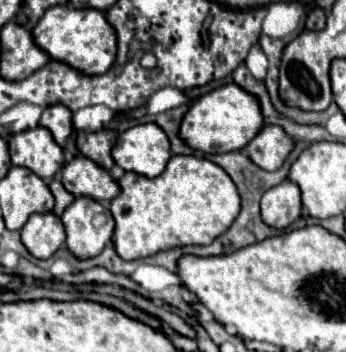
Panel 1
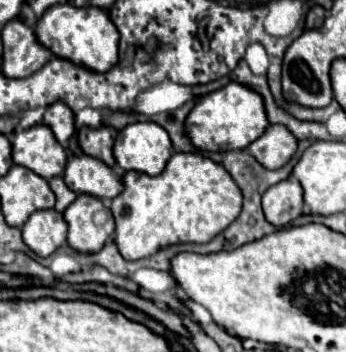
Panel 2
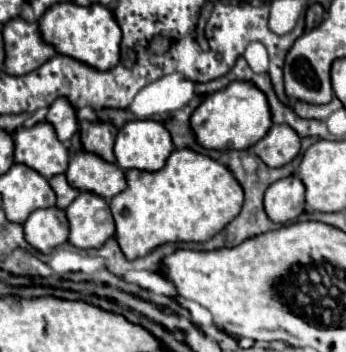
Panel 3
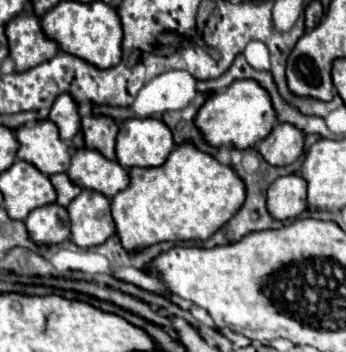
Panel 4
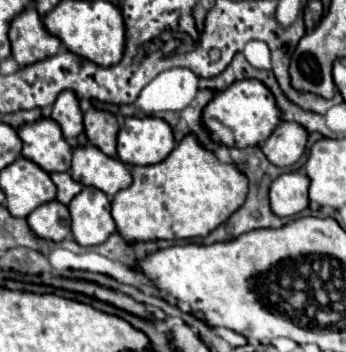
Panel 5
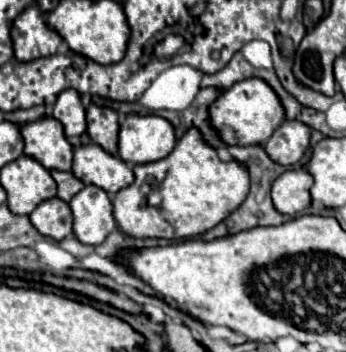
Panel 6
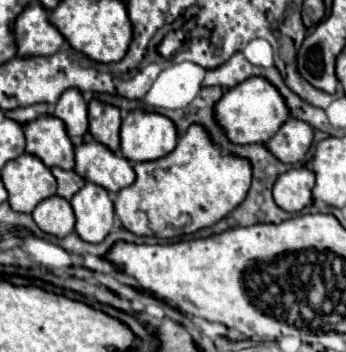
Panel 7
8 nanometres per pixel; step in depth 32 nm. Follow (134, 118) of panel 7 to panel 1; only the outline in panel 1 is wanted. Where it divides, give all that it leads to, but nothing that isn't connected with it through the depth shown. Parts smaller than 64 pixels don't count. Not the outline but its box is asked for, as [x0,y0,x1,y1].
[112,124,172,178]

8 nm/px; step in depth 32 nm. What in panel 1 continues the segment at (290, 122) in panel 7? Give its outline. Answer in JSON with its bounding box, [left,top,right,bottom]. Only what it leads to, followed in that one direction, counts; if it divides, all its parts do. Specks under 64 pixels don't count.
[246,126,292,170]

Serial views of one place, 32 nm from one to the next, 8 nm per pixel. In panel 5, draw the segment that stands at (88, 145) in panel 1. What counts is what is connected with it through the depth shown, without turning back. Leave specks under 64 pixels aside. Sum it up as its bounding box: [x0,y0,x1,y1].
[84,116,116,158]

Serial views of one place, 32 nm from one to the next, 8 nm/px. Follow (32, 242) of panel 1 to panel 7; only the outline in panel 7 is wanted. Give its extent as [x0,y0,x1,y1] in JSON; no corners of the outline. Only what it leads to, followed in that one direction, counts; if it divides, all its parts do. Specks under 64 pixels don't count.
[32,196,74,238]

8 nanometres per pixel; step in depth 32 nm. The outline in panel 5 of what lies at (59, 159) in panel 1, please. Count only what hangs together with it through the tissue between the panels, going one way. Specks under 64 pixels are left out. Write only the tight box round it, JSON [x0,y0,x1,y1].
[18,118,72,174]

